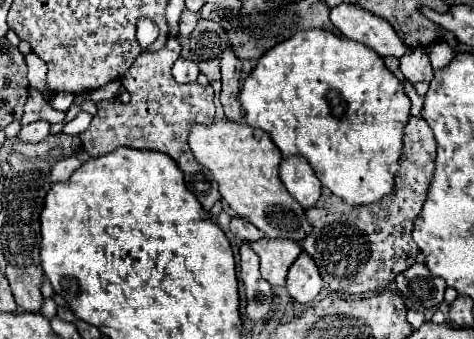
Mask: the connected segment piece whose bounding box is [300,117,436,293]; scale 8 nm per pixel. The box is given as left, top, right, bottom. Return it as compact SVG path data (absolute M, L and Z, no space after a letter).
M410 117L404 129L404 155L400 159L400 173L395 179L395 186L389 195L372 205L348 205L336 195L322 195L318 203L306 209L306 219L312 225L312 233L300 241L302 249L316 261L324 283L338 293L368 293L386 289L394 277L414 265L418 255L418 245L412 239L412 223L426 203L426 193L434 177L434 157L436 141L430 133L430 125L422 117Z

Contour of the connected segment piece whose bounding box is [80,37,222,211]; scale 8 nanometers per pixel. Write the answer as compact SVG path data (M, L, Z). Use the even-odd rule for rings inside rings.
M170 37L166 45L156 51L144 51L138 55L134 65L124 73L122 85L132 95L128 103L120 99L104 99L96 103L98 113L94 115L90 127L80 135L82 147L90 153L90 157L104 155L114 151L116 147L132 147L132 149L152 149L170 155L184 173L184 181L188 191L192 191L206 211L212 209L216 201L220 201L218 183L214 177L196 163L188 147L188 131L194 123L210 125L214 119L214 91L212 87L200 85L180 85L174 81L170 69L172 63L180 57L180 43L176 37Z

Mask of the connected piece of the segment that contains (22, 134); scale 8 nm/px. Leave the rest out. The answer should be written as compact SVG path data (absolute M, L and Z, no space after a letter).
M34 121L34 123L22 125L22 129L18 131L18 139L24 141L24 143L44 141L46 135L48 135L48 127L50 127L48 121Z

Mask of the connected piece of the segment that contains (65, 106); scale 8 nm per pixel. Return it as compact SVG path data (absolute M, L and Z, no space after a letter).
M60 91L60 93L54 93L54 97L48 101L52 109L58 109L58 111L68 111L70 105L74 103L74 95L72 93L66 93L66 91Z

